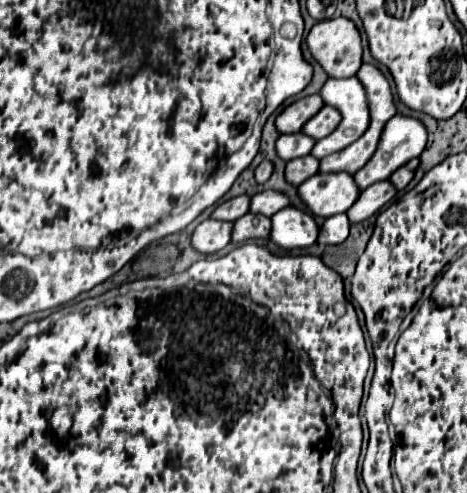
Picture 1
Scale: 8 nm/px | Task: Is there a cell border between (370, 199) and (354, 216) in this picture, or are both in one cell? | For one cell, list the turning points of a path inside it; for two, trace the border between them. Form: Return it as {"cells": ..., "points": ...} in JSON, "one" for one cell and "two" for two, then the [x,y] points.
{"cells":"one","points":[[362,208]]}

